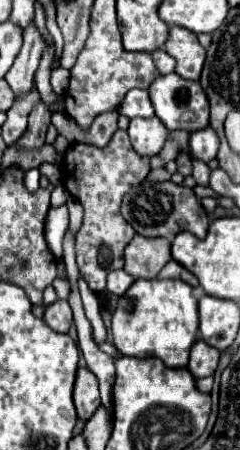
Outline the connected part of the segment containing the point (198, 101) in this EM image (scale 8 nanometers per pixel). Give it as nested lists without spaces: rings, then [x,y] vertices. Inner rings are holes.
[[[169,73],[169,75],[161,75],[157,77],[151,87],[149,87],[149,97],[155,109],[155,115],[163,121],[163,125],[167,129],[185,129],[185,131],[197,131],[197,129],[205,129],[209,125],[209,101],[205,91],[201,89],[201,85],[197,81],[189,81],[179,77],[177,73]]]

